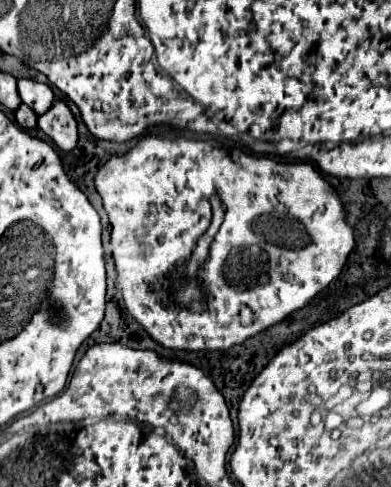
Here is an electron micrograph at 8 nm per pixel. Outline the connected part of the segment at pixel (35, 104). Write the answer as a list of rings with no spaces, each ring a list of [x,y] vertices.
[[[19,81],[19,97],[37,115],[47,113],[47,109],[51,109],[51,105],[55,103],[55,95],[51,87],[37,81]]]

